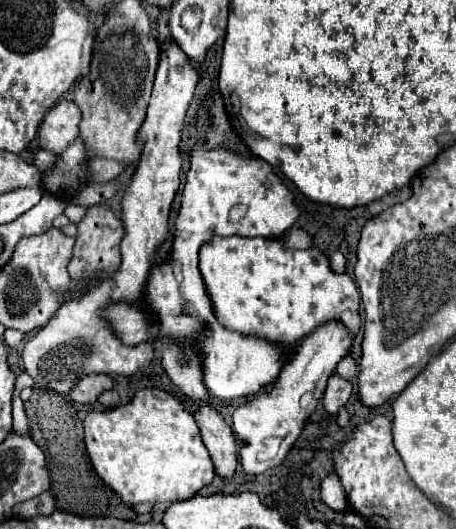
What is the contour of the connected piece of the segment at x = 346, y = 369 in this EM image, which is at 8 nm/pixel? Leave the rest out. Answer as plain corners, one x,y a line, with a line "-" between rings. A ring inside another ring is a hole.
348,355
348,357
344,357
344,359
338,363
336,373
338,373
342,379
346,379
346,381
354,381
354,379
356,379
356,375
358,375
358,369
356,369
354,359
352,359
350,355

